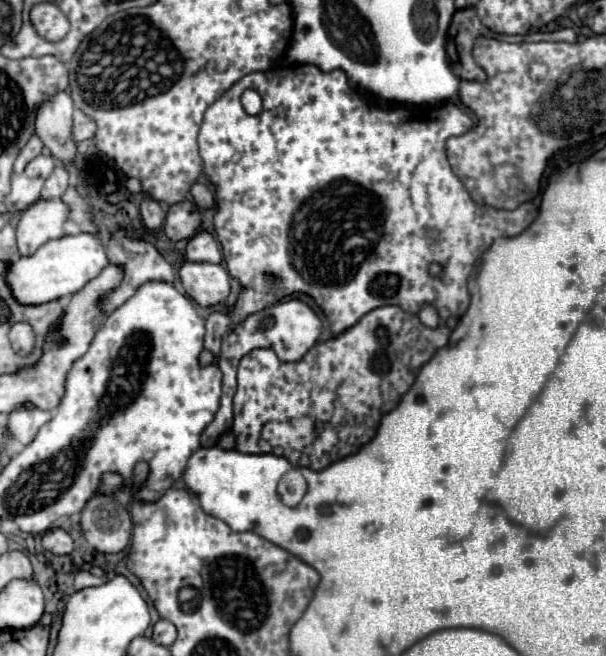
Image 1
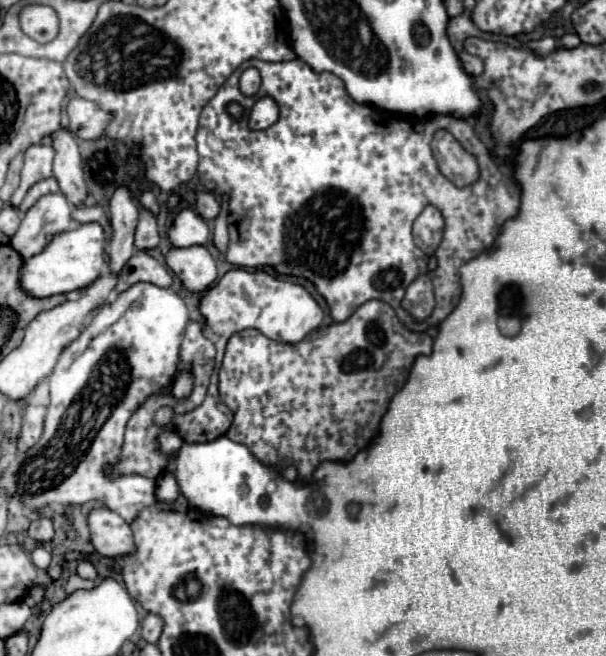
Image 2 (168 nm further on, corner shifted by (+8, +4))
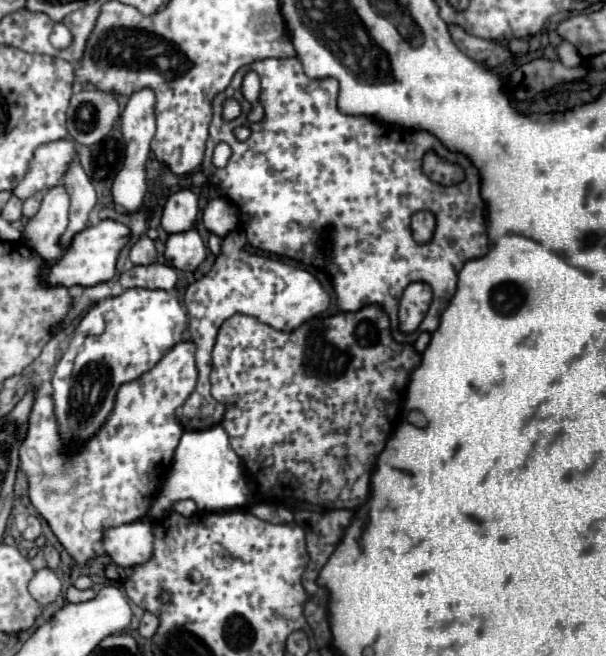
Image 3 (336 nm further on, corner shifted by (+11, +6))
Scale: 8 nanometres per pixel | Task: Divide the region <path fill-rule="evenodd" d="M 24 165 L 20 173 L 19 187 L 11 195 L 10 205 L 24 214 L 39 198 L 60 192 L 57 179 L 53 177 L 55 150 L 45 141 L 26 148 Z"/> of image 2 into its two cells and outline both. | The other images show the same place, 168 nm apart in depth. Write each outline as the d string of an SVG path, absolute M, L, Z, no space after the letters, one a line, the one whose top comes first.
M45 141L39 145L26 148L24 153L24 165L20 173L19 187L11 195L10 205L18 208L23 202L27 191L41 180L53 177L53 161L55 150L51 143Z
M50 177L45 180L41 180L38 184L34 184L31 189L27 191L23 202L21 202L18 207L20 213L24 214L27 212L29 208L34 206L35 202L37 202L39 198L56 192L60 192L60 189L55 177Z

